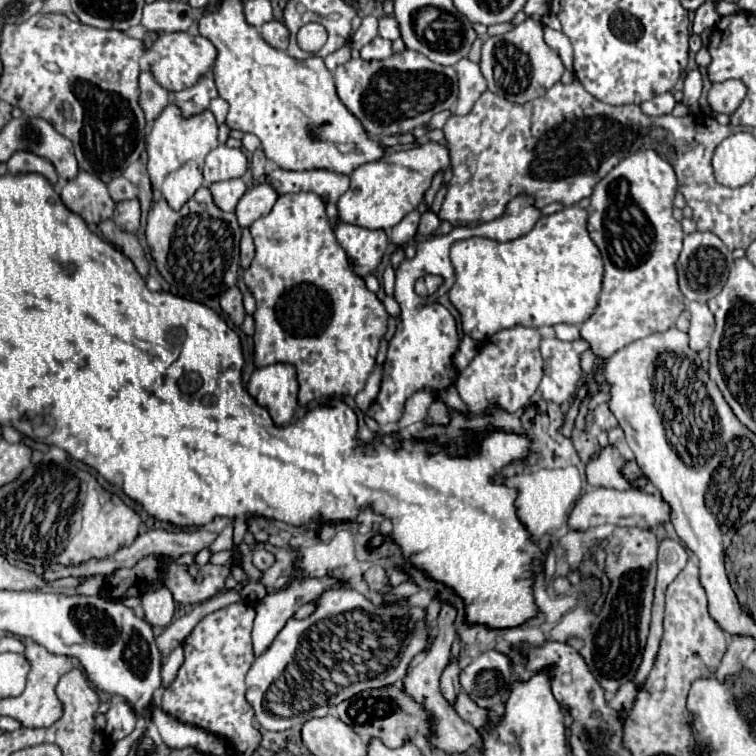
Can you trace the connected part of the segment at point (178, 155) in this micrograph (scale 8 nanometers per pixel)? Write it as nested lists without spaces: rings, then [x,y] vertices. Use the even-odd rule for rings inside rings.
[[[170,102],[154,120],[152,132],[146,138],[148,174],[152,186],[156,186],[162,192],[162,196],[174,210],[180,210],[182,204],[204,184],[202,180],[204,158],[216,146],[218,146],[218,124],[210,110],[186,118],[182,116],[180,108],[174,102]]]

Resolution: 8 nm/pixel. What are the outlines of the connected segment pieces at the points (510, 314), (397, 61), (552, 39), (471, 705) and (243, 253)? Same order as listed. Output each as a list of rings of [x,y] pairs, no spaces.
[[[568,206],[550,216],[542,216],[528,234],[510,242],[490,238],[468,238],[454,242],[450,248],[450,258],[456,268],[456,282],[448,296],[454,308],[460,312],[464,334],[472,340],[484,340],[516,324],[540,328],[560,322],[586,322],[598,304],[604,274],[602,256],[586,230],[586,218],[588,212],[584,208]]]
[[[414,50],[392,54],[386,60],[352,58],[334,70],[334,80],[342,104],[360,120],[370,136],[398,136],[402,132],[412,132],[418,126],[426,126],[434,114],[450,110],[458,100],[458,78],[454,66],[436,66],[436,62],[424,58],[424,54],[416,54]]]
[[[544,28],[544,38],[546,38],[546,44],[558,52],[564,66],[568,70],[572,70],[572,44],[570,44],[570,40],[562,32],[556,32],[550,28]]]
[[[460,694],[458,700],[454,702],[454,708],[460,714],[460,718],[464,718],[464,722],[475,728],[482,728],[488,724],[488,710],[480,708],[476,702],[472,702],[468,698],[468,694]]]
[[[248,230],[242,232],[242,240],[240,240],[240,258],[242,258],[242,268],[248,268],[252,258],[256,254],[256,248],[254,248],[254,242],[252,242],[252,236]]]

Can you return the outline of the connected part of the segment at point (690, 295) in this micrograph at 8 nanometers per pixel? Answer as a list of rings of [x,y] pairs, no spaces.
[[[692,232],[684,238],[684,248],[676,260],[676,270],[678,270],[678,284],[680,292],[684,294],[686,300],[696,300],[696,302],[708,302],[720,290],[724,288],[724,282],[728,278],[730,266],[734,258],[732,252],[724,246],[724,242],[712,234],[712,232]]]

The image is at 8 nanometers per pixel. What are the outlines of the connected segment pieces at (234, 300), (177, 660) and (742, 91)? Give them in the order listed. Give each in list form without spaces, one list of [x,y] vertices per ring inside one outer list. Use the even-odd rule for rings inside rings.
[[[238,286],[228,288],[228,290],[222,294],[220,306],[222,306],[222,310],[234,320],[236,326],[242,324],[246,312],[244,312],[244,304],[242,304],[242,292],[238,290]]]
[[[178,646],[176,650],[172,650],[168,654],[168,658],[164,658],[164,666],[162,666],[162,680],[164,680],[164,686],[170,684],[174,678],[176,678],[176,672],[178,668],[182,666],[184,662],[184,652],[182,652],[182,646]]]
[[[726,80],[720,84],[712,84],[708,92],[708,104],[714,112],[720,114],[734,114],[740,102],[746,98],[746,86],[740,80]]]

